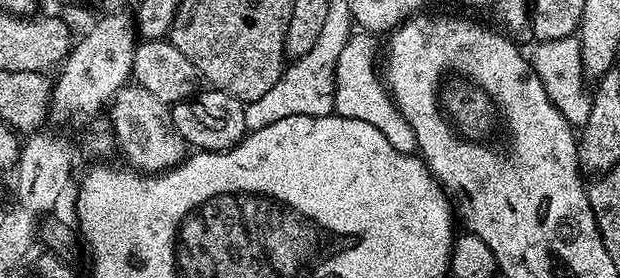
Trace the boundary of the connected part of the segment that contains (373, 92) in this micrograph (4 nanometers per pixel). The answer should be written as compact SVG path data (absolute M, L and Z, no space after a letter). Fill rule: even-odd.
M354 33L350 35L347 45L343 45L335 77L335 111L343 117L367 121L367 125L375 125L375 129L379 129L383 137L388 137L397 135L397 131L405 131L405 127L401 127L405 118L397 110L397 104L393 102L393 97L379 74L377 43L373 39L376 38L369 33Z

